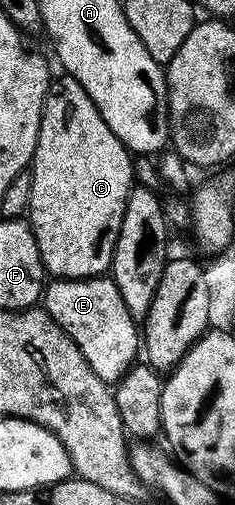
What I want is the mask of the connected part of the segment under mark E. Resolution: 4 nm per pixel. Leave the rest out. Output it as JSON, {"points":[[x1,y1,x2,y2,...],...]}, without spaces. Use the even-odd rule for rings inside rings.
{"points":[[110,276,86,277,76,281,55,279,43,290,42,308,77,343,81,355,93,367,97,379,108,383,118,383,132,365,136,364,141,353,141,333,135,325,136,318,131,316,117,283]]}

